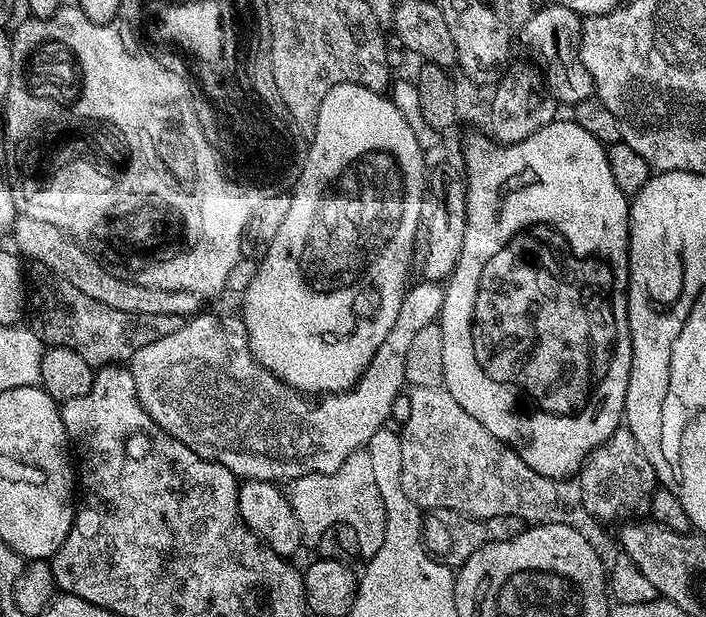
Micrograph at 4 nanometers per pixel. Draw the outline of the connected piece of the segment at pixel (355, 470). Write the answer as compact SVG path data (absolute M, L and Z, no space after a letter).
M366 450L350 454L350 458L346 458L346 462L330 474L306 474L287 481L286 495L301 528L303 543L308 546L316 546L330 526L351 524L356 520L355 516L380 508L378 485L374 483L374 465L370 463L370 454Z

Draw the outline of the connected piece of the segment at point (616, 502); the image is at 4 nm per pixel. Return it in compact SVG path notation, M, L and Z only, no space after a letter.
M621 426L606 438L594 451L584 459L580 467L580 500L584 508L592 516L600 520L616 520L631 517L631 512L644 514L651 509L652 495L657 491L658 481L654 466L650 466L650 458L638 446L638 438L634 438L627 426Z

